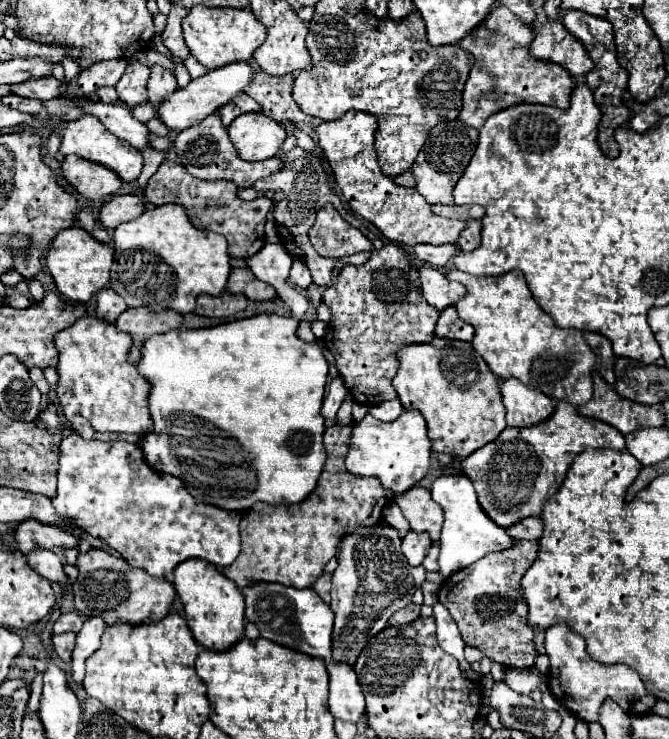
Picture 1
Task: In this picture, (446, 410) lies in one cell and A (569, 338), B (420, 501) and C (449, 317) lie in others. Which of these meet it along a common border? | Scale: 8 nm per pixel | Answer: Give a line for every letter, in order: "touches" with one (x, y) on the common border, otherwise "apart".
A: touches (485, 361)
B: apart
C: touches (452, 339)

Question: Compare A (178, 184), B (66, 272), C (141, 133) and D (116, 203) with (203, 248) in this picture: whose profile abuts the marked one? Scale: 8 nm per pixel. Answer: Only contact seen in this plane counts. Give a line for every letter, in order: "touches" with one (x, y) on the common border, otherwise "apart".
A: touches (198, 225)
B: touches (112, 262)
C: apart
D: touches (129, 220)

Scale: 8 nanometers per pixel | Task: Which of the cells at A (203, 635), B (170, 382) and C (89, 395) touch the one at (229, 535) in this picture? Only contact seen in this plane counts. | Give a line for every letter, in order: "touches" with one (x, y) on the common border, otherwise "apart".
A: touches (198, 559)
B: touches (183, 484)
C: touches (104, 440)

